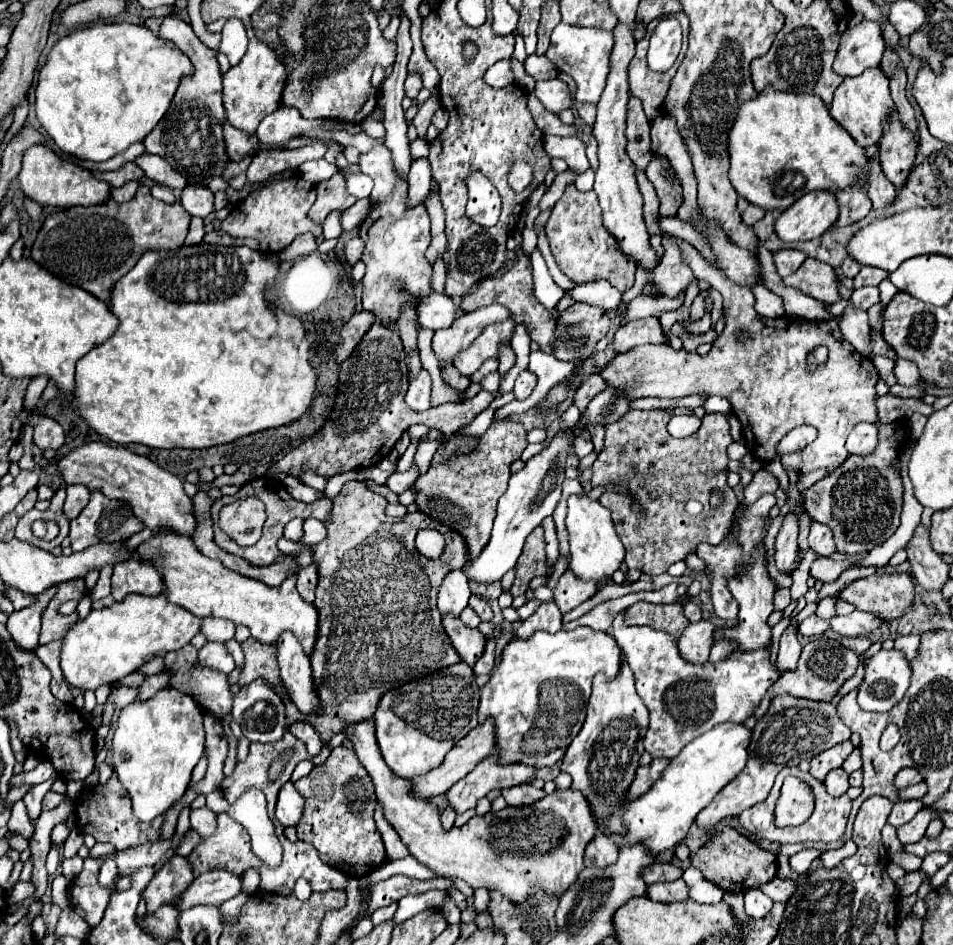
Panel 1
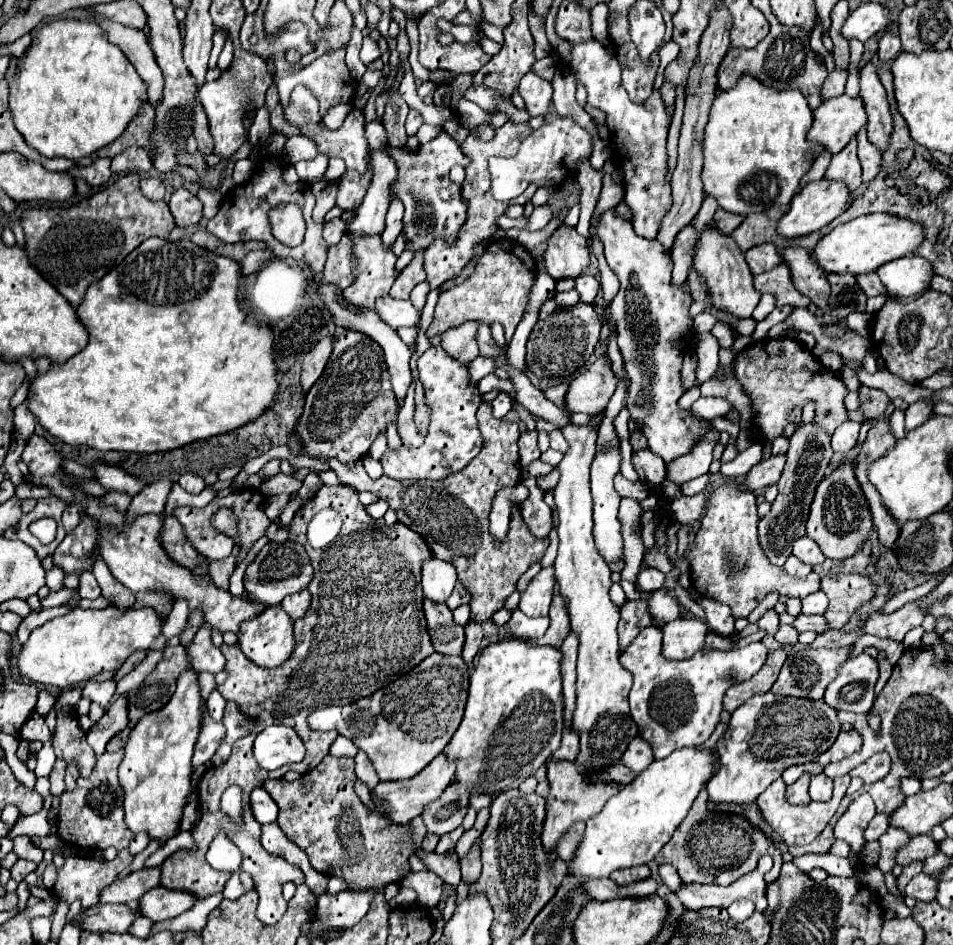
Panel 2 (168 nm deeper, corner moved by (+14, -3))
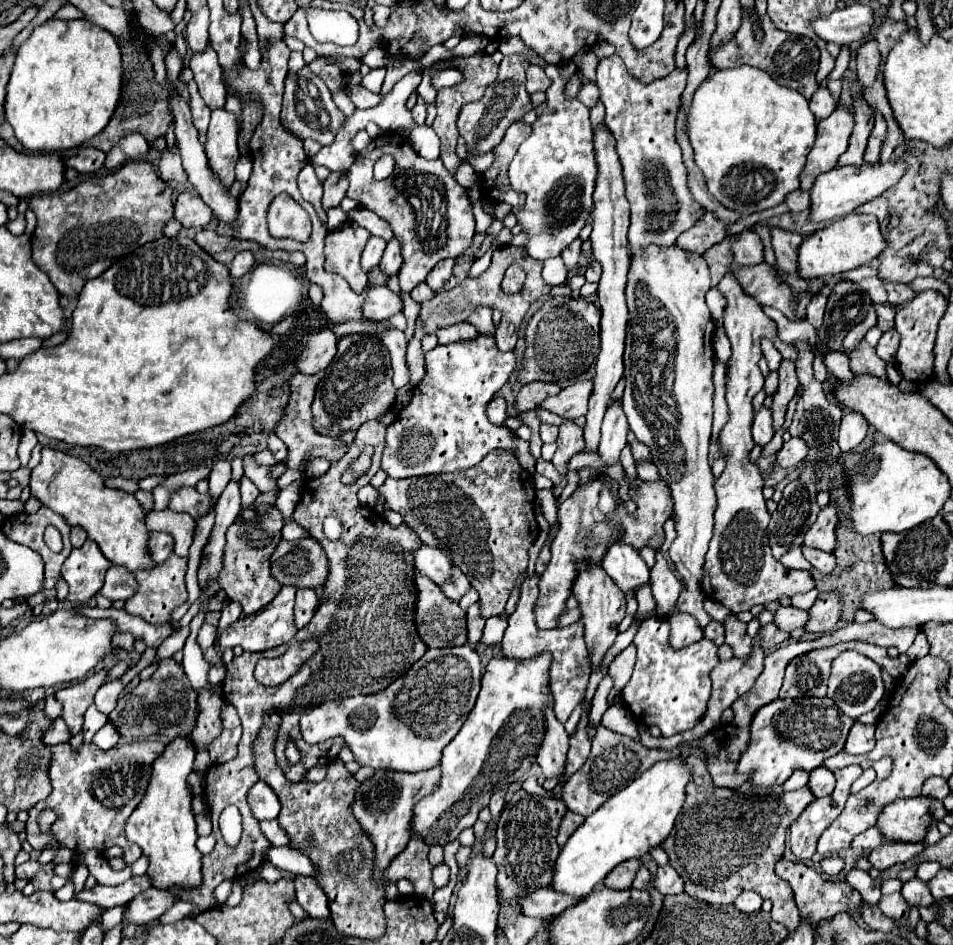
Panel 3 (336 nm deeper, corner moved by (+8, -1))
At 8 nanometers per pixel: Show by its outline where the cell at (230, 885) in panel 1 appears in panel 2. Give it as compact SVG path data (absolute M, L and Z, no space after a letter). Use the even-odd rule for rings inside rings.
M157 886L139 900L139 910L149 920L159 922L159 920L169 920L179 916L181 912L193 908L195 902L197 902L195 894Z

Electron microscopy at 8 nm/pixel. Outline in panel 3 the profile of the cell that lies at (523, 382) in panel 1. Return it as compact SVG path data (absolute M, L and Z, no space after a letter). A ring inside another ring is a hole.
M493 398L487 404L487 418L493 424L503 424L505 422L505 418L507 418L507 404L505 404L503 398Z

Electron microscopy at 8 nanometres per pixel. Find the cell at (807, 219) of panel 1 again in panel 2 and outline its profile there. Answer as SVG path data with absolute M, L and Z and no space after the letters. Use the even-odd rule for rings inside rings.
M825 178L819 182L811 182L793 196L789 210L777 220L777 234L783 238L799 238L799 236L817 232L823 226L827 226L831 220L835 220L849 206L849 200L851 200L851 196L849 196L845 184L841 184L841 182L829 182Z

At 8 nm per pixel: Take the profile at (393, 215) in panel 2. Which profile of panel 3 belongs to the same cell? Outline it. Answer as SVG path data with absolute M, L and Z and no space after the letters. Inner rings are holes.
M395 238L395 242L389 242L387 248L385 248L385 254L381 258L381 264L379 264L379 270L383 270L385 276L397 276L399 270L401 270L401 264L403 264L403 258L401 258L401 246Z

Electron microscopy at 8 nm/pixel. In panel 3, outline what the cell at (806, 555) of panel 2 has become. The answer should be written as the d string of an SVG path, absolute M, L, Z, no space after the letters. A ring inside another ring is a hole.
M803 548L803 556L821 574L829 574L835 568L835 556L833 554L827 554L827 552L821 552L815 548Z

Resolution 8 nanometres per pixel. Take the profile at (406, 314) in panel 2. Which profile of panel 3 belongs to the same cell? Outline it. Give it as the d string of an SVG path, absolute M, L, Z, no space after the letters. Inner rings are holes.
M373 286L365 290L365 300L361 312L367 320L381 322L389 320L389 316L403 310L403 302L397 294L393 294L387 286Z

